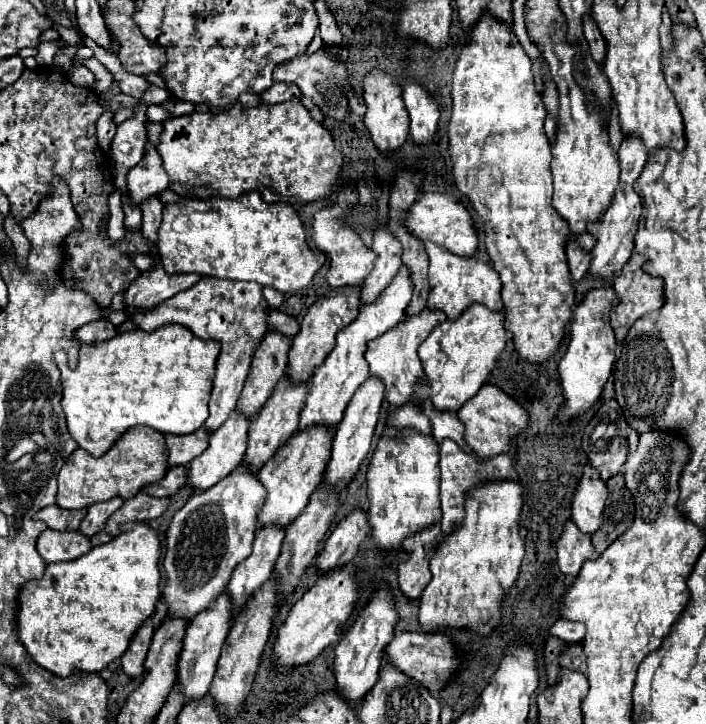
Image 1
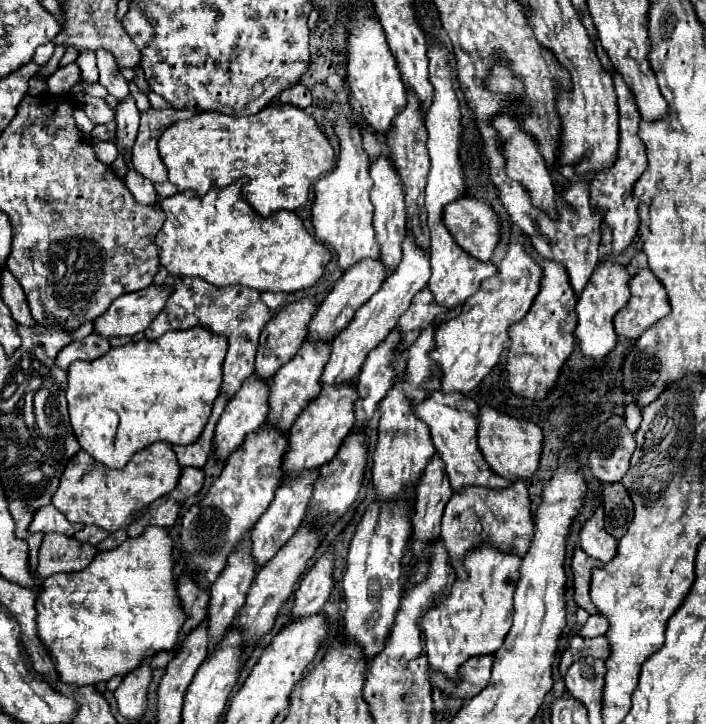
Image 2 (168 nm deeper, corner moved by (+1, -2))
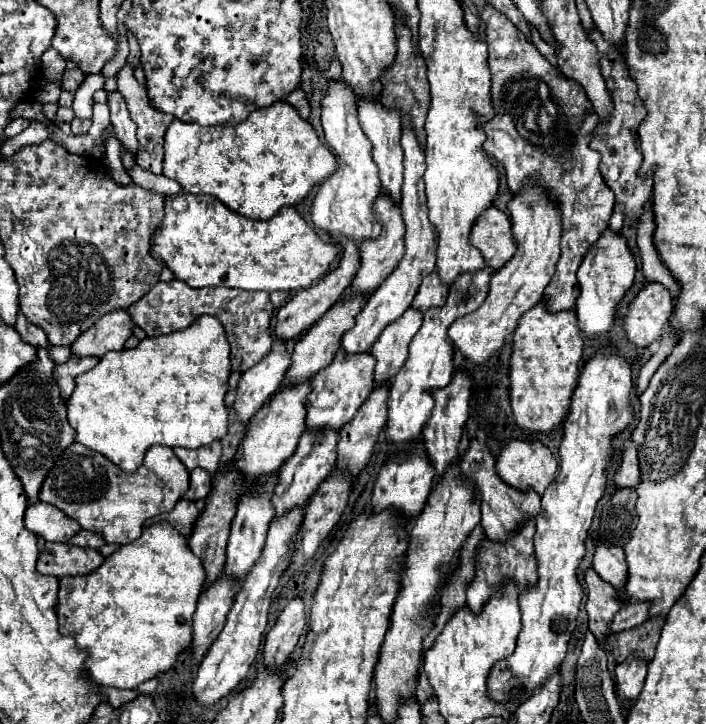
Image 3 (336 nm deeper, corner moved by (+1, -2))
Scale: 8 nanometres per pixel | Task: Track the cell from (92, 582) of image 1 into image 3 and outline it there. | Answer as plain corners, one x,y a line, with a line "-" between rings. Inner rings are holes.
168,522
144,528
142,536
120,546
90,576
60,578
58,622
62,634
72,634
80,648
88,648
86,668
90,678
102,686
134,690
146,680
168,672
178,656
192,644
192,614
204,586
204,568
188,548
188,540

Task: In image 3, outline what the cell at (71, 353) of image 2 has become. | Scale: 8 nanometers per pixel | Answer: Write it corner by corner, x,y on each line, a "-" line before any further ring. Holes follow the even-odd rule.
72,356
66,364
54,368
54,382
58,384
60,396
62,396
64,402
72,396
72,390
76,386
76,382
74,382
76,376
94,368
96,362
98,362
98,358
92,358
92,356
86,356
86,358
74,358

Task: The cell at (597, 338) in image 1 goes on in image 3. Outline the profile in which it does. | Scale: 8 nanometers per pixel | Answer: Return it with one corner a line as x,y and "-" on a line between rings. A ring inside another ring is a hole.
606,228
600,234
600,238
588,248
578,268
578,274
576,274
578,284
580,284
580,294
576,300
576,316
578,316
578,326
586,336
610,332
614,324
616,304
622,300
626,290
632,286
634,274
636,274
636,262
626,244
626,238
620,232

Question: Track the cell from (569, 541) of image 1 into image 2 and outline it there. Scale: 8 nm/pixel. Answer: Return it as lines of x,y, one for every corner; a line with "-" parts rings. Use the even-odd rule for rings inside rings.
576,546
574,556
572,556
572,574
574,574
574,600
578,606
582,606
586,612
594,614
596,608
592,606
588,598
590,590
590,574
592,568
602,568
602,562
588,556
580,546

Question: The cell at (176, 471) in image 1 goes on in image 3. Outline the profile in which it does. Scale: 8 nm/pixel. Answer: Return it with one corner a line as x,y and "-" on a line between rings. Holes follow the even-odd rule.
194,468
190,472
190,488
184,494
184,498
188,498
188,500
202,500
202,498
208,496
210,488
212,488
210,474
204,472
204,470
200,470
200,468

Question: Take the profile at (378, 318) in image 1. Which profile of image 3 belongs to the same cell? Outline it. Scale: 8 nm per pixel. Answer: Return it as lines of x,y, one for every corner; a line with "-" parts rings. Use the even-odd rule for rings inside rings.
402,128
402,150
404,150
404,184
402,184
402,216
406,222
406,254
400,260
400,264
392,270
392,274
368,296
368,302
364,310
356,316
354,328
350,328
342,336
342,348
346,352
366,352
372,348
372,344
378,340
380,332
400,318
404,310
412,304
418,286
422,284
424,276
436,268
436,248
438,248
438,232
436,226
428,220
428,208
426,208
426,194
424,194
424,150
416,144
416,136
412,136
412,128

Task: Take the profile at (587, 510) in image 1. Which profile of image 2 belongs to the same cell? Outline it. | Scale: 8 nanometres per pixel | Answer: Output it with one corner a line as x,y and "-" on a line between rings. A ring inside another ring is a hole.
598,506
594,514
584,522
580,530
580,546
586,554
602,560
604,564
614,558
618,542
604,528
604,508
602,506

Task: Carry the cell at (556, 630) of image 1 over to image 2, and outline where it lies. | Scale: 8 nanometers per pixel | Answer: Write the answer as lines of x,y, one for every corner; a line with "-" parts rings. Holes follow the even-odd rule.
596,614
596,616
590,616
586,620
586,624
578,630
578,636
582,636
582,638
596,638
596,636
602,636
606,630
608,630
606,618

